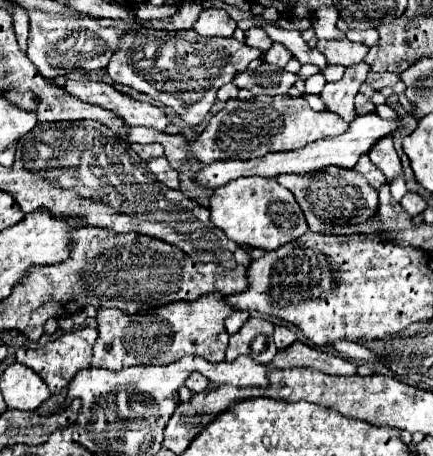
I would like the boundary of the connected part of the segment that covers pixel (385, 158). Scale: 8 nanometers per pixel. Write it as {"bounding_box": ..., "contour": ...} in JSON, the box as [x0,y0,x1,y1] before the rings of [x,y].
{"bounding_box":[369,139,401,181],"contour":[[[379,139],[373,149],[369,151],[369,159],[373,161],[373,165],[377,169],[381,169],[387,177],[387,181],[391,181],[393,177],[397,177],[401,173],[401,161],[399,155],[393,147],[393,139]]]}

